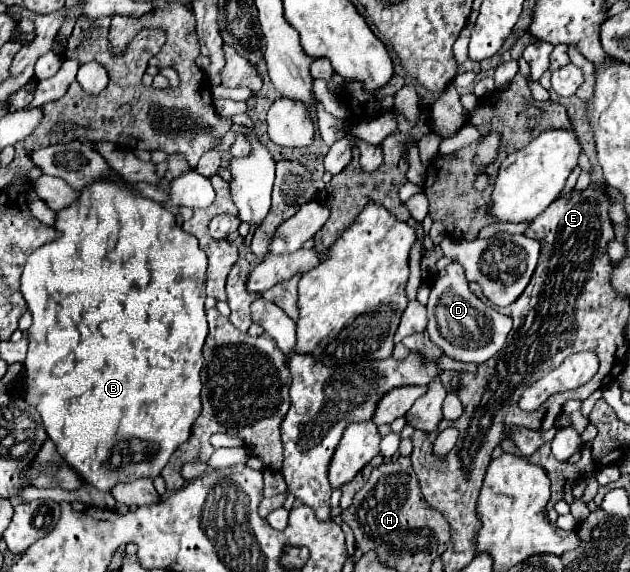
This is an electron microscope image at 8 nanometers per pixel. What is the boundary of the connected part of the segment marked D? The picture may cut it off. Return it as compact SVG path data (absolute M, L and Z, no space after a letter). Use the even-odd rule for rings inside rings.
M452 261L446 269L442 269L432 285L430 299L428 299L428 333L438 347L442 347L444 355L454 361L482 365L494 353L502 349L506 337L512 329L512 319L498 313L496 309L482 303L470 289L464 277L462 267Z

